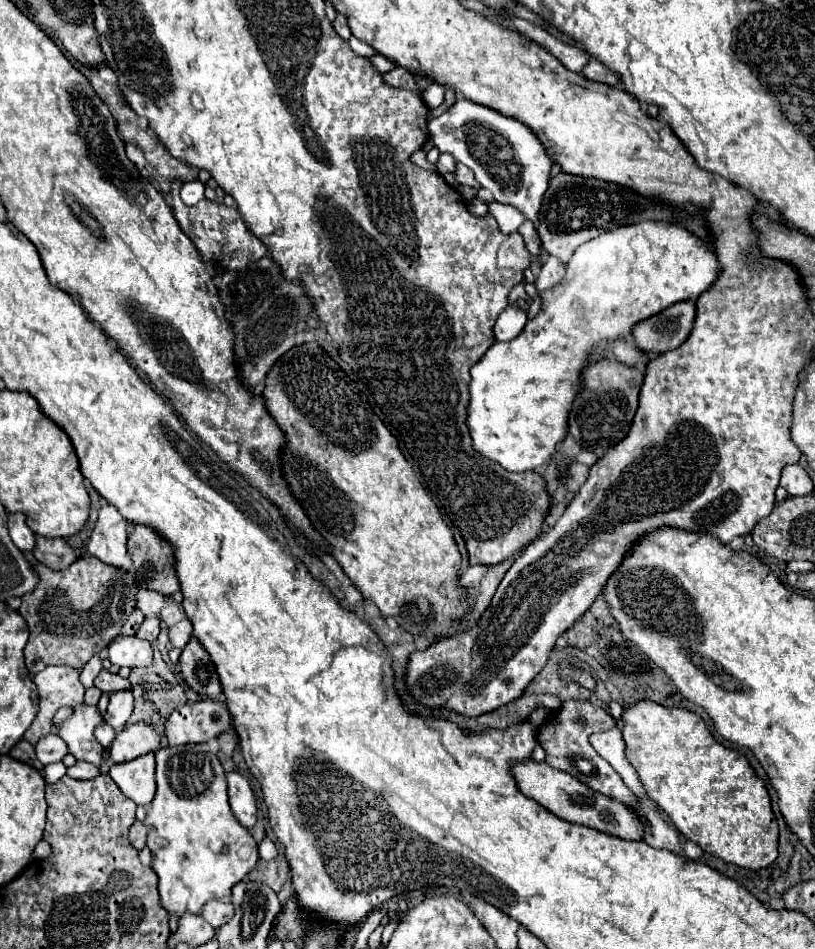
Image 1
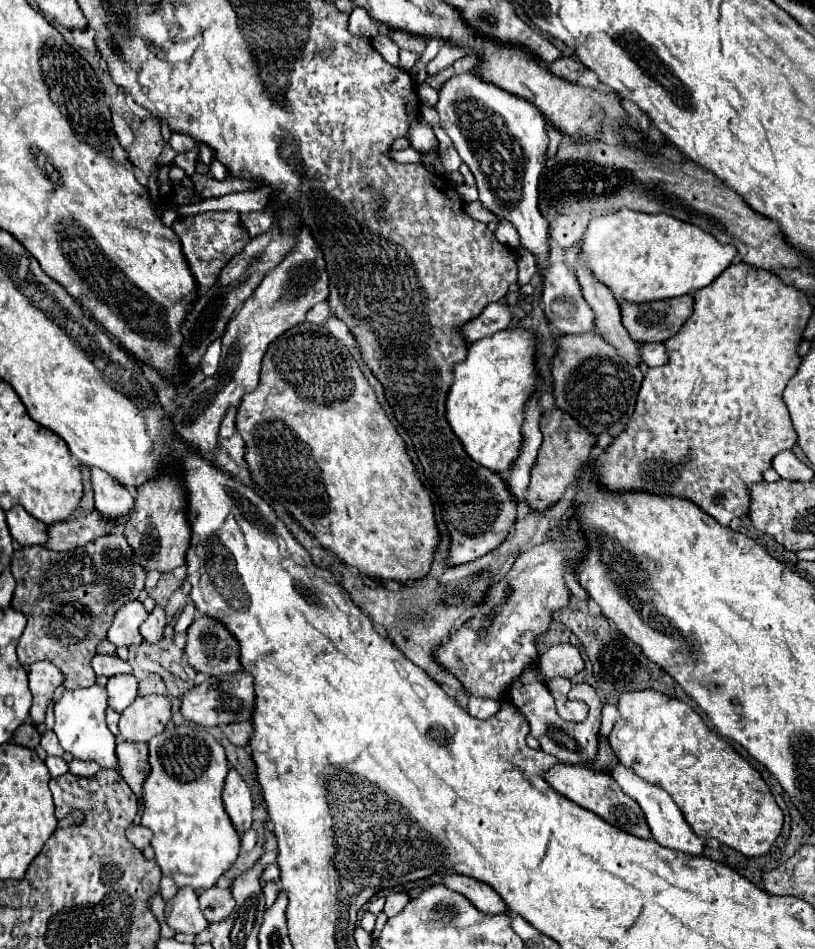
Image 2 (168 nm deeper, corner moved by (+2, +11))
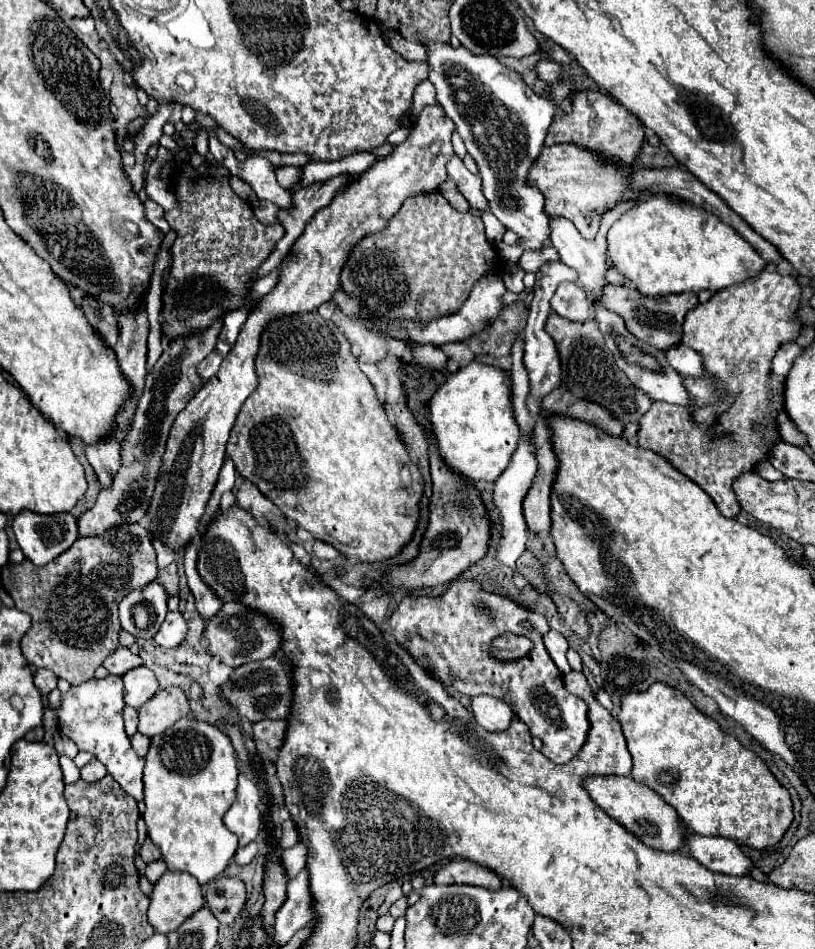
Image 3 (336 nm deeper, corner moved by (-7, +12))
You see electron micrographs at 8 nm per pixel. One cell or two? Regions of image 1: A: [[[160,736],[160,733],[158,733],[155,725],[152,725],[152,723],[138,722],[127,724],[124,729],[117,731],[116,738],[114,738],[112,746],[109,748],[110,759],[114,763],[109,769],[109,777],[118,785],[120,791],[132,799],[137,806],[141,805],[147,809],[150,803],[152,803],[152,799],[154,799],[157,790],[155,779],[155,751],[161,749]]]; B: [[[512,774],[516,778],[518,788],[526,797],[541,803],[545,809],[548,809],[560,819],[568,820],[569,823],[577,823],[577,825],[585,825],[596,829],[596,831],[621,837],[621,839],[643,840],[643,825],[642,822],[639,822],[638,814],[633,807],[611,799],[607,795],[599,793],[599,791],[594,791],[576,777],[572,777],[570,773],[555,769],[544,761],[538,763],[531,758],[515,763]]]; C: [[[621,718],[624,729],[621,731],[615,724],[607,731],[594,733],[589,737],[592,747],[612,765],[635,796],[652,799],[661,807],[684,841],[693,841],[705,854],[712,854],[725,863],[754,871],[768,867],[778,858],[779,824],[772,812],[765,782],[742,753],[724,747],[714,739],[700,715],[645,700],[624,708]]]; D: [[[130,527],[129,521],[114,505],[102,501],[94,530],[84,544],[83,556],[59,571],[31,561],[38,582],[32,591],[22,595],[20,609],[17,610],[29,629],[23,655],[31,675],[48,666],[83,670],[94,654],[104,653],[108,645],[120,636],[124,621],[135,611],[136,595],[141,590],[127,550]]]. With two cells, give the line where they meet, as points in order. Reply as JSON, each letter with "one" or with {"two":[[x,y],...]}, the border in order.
{"A":{"two":[[154,752],[150,751],[140,754],[126,762],[114,763]]},"B":"one","C":{"two":[[622,731],[624,756],[635,770],[639,782],[648,797]]},"D":{"two":[[85,554],[92,554],[106,563],[120,566],[123,569],[131,569]]}}

